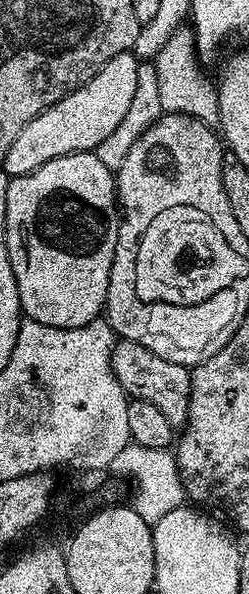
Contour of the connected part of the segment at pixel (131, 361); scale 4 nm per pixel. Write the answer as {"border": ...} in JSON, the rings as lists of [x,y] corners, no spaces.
{"border":[[[128,339],[116,342],[115,348],[111,350],[111,368],[132,400],[147,401],[161,409],[174,429],[182,428],[186,424],[191,396],[191,371],[188,368],[173,361],[165,361],[157,353],[145,349],[145,345]]]}

